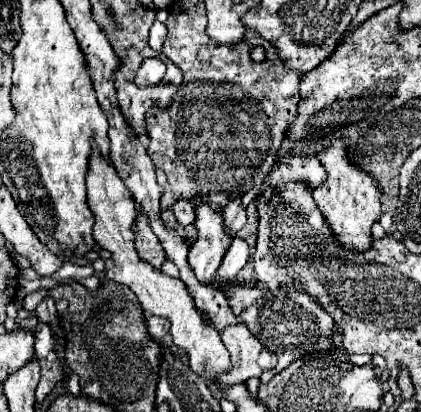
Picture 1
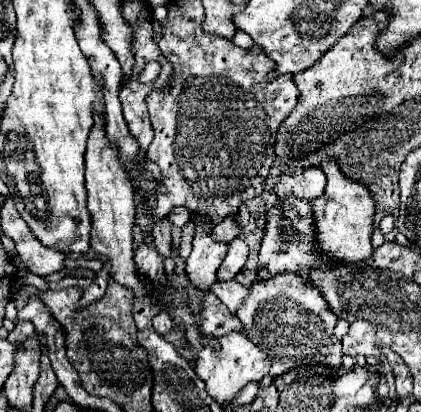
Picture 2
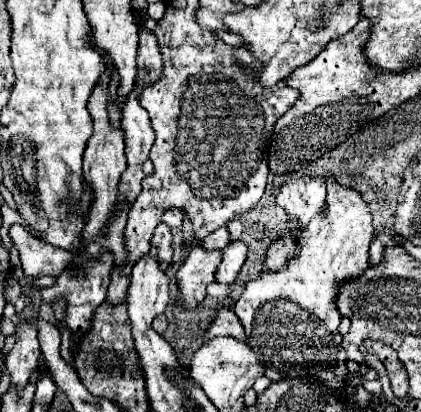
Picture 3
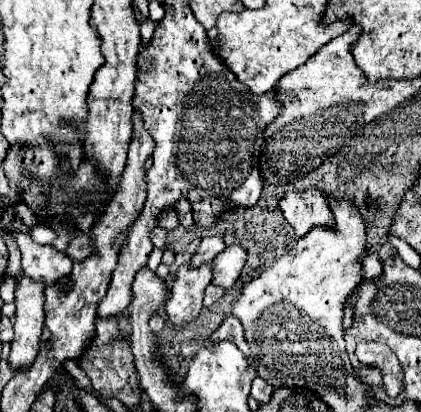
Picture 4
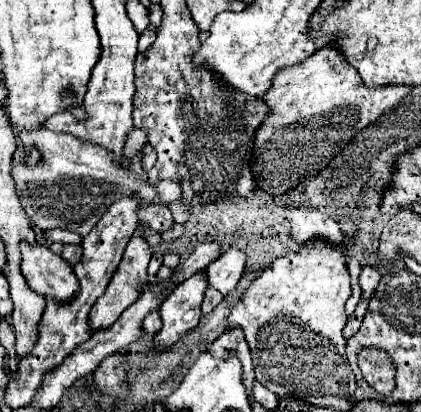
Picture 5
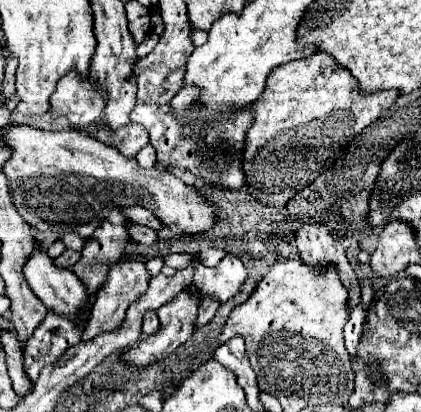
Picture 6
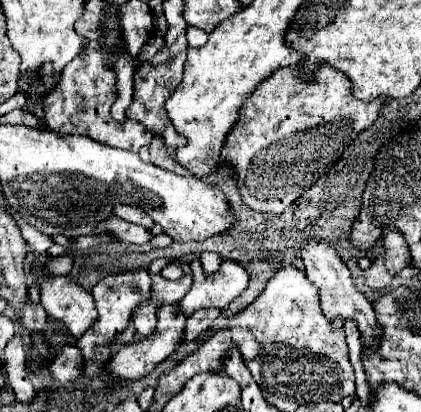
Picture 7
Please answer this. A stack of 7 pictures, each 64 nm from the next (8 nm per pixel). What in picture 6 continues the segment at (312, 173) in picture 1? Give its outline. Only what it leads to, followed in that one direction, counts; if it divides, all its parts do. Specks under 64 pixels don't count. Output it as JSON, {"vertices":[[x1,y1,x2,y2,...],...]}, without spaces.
{"vertices":[[302,224,296,230,296,248,300,250,300,258,310,266,324,266,324,264,336,264,340,270,340,280,348,288,348,304,354,308,360,302,360,284,356,280,354,268,350,266,342,240,338,234,332,232,332,228,326,228,324,224]]}

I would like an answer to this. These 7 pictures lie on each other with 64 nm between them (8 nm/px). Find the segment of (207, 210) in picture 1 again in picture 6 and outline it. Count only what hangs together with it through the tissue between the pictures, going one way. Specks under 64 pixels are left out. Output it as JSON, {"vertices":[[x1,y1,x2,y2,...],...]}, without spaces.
{"vertices":[[188,286,184,288,180,294,176,294,168,304,160,306,156,310,158,318,160,318,160,330,152,336,148,336,146,340,140,340,132,350,124,352,122,354,122,360,132,364,132,366,148,366,148,364,154,364,158,360,164,360,166,356,170,356,182,342,186,342,192,332,194,332,194,326,196,326,196,318,198,318,198,306,200,306,200,296]]}

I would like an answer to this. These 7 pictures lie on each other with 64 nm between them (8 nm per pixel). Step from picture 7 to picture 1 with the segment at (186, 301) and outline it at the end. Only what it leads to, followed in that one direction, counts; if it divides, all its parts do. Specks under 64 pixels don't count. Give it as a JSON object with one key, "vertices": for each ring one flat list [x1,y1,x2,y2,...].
{"vertices":[[234,238,228,252,224,254,222,258,222,264,218,268,218,276,220,280,228,282,228,280,234,280,238,276,238,272,244,268,248,260,248,244,242,240,242,238]]}

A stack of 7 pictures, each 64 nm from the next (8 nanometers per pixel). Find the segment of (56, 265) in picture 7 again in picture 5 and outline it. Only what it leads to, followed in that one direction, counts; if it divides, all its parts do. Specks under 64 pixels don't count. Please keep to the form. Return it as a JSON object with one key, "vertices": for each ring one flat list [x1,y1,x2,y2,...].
{"vertices":[[66,244,64,246,64,252,62,252,62,258,66,262,70,262,72,266,78,264,80,258,82,258,82,244]]}

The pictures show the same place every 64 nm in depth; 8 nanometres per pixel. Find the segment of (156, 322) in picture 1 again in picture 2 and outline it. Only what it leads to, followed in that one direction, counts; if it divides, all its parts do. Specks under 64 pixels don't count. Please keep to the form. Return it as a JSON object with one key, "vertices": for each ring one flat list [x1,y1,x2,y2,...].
{"vertices":[[160,312,160,314,156,314,156,316,152,318,152,326,154,326,154,330,156,330,160,336,164,336,164,334,172,328,172,320,170,320,170,316,168,316,166,312]]}

